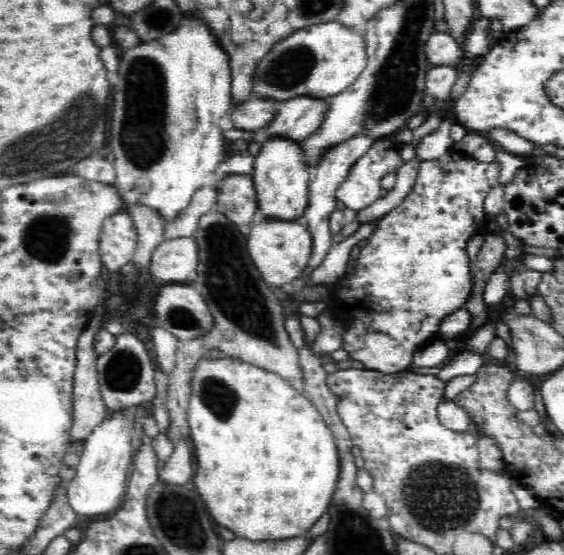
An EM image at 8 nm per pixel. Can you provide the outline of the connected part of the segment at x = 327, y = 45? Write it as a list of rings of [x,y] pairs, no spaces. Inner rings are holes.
[[[336,20],[328,23],[311,25],[302,28],[288,37],[282,38],[274,44],[274,47],[258,62],[253,73],[252,93],[254,98],[278,101],[290,100],[292,97],[311,96],[319,100],[326,100],[338,93],[348,90],[358,79],[358,76],[366,69],[367,55],[365,52],[365,33],[361,28],[344,27]]]

